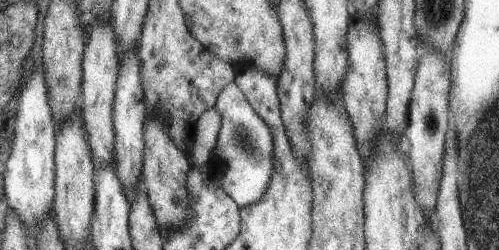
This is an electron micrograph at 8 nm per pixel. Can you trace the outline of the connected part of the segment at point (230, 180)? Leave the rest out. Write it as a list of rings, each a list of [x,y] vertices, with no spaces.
[[[234,82],[226,84],[219,91],[212,107],[220,116],[220,127],[212,150],[212,158],[221,168],[219,184],[225,194],[242,209],[244,206],[255,204],[263,196],[272,177],[272,134]]]

